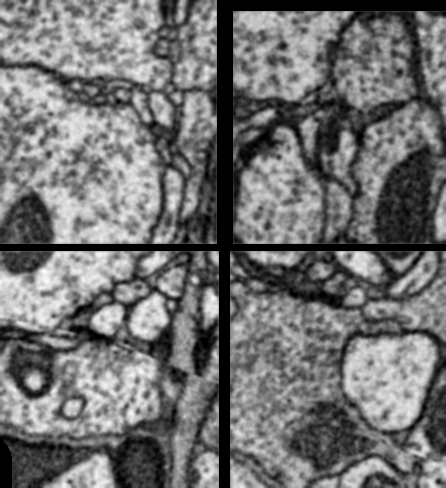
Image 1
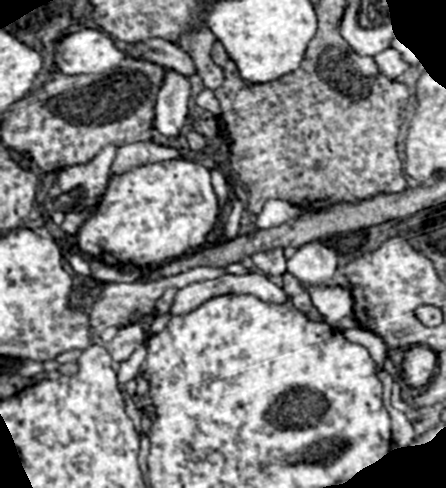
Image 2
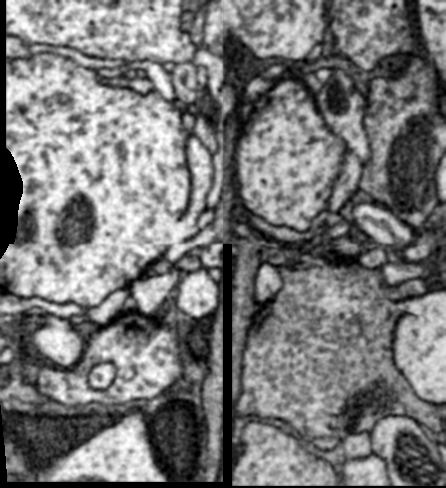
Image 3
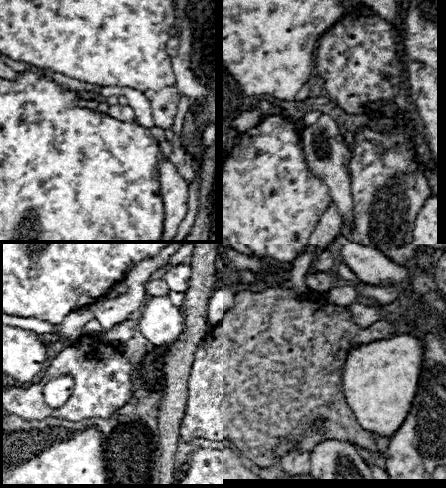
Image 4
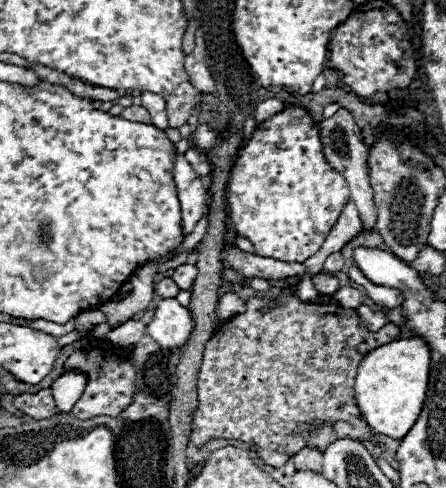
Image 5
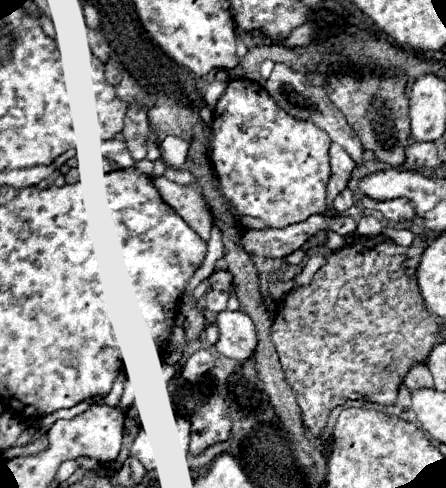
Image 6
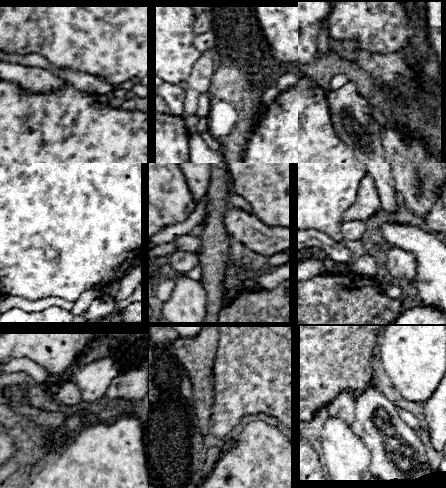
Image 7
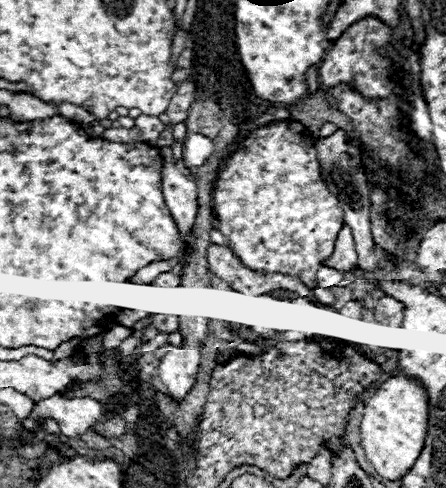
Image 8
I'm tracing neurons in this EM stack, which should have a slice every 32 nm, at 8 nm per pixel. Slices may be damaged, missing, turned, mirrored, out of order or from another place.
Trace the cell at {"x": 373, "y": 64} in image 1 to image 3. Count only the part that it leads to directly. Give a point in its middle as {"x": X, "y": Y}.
{"x": 370, "y": 15}

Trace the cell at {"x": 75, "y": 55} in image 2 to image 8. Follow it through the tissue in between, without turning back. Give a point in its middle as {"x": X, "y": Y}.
{"x": 439, "y": 253}

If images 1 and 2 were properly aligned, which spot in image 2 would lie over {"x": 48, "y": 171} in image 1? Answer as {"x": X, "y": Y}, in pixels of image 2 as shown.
{"x": 233, "y": 416}

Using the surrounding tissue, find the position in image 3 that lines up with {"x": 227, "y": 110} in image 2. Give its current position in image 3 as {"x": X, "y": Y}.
{"x": 360, "y": 270}

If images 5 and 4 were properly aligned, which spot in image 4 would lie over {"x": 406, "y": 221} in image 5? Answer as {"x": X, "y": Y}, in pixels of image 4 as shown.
{"x": 388, "y": 230}

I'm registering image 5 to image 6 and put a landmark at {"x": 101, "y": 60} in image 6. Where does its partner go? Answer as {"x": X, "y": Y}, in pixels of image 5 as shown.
{"x": 186, "y": 22}

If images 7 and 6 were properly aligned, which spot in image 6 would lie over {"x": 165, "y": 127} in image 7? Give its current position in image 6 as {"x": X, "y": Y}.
{"x": 123, "y": 183}

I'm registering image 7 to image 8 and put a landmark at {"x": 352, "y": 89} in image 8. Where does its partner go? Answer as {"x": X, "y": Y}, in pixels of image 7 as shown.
{"x": 362, "y": 40}

